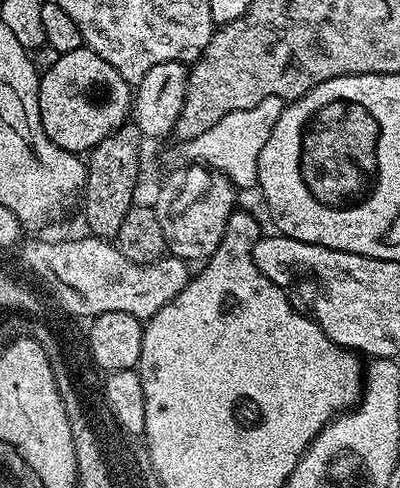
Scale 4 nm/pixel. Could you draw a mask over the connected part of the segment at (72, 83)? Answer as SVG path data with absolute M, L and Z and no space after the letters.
M79 47L70 53L60 55L54 69L43 72L40 81L40 120L48 139L56 147L73 153L88 153L97 147L111 131L118 128L129 118L134 107L134 91L126 80L120 76L98 53L87 47Z

